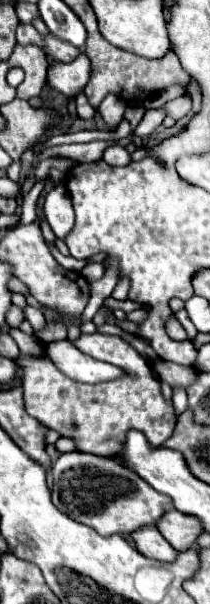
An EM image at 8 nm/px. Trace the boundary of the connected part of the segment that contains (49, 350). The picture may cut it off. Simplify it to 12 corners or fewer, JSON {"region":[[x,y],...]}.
{"region":[[67,339],[47,343],[59,371],[79,383],[125,375],[121,367],[83,355]]}

